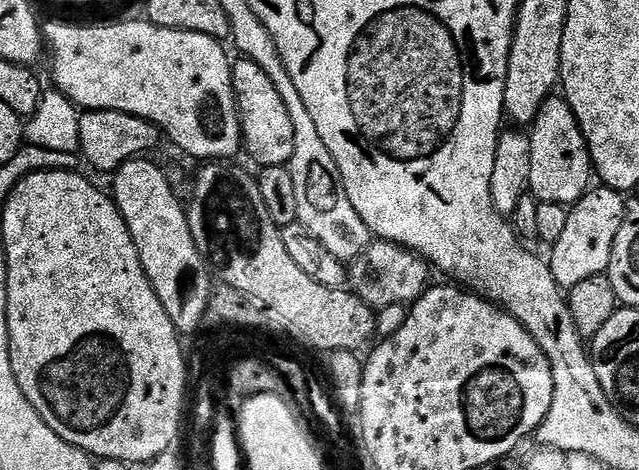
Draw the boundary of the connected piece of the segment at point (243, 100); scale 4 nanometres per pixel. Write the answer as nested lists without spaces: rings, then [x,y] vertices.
[[[242,58],[234,61],[231,69],[235,101],[239,107],[239,125],[243,127],[242,147],[248,152],[259,168],[269,166],[290,165],[293,146],[293,122],[289,118],[289,110],[285,102],[281,102],[281,94],[277,94],[277,86],[269,82],[269,74],[261,70],[251,60]]]

